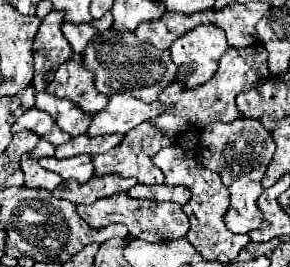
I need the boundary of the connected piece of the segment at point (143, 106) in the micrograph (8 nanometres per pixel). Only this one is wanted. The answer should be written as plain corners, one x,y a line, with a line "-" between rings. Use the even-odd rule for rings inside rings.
125,93
111,95
107,107
101,113
93,115
87,135
89,137
109,135
109,133
125,135
129,129
137,127
139,123
161,115
161,109
165,109
165,105
161,105
159,99
155,103
143,103
141,99

